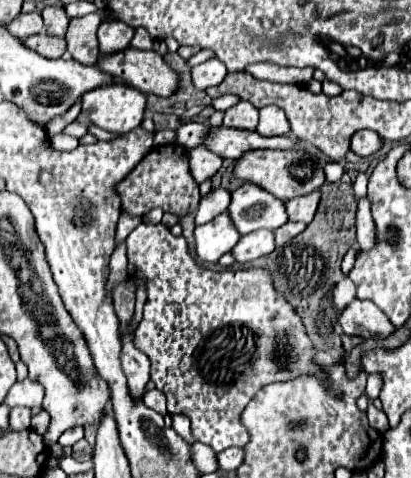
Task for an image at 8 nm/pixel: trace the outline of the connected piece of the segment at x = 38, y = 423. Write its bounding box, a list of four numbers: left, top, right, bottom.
[32,409,50,435]

